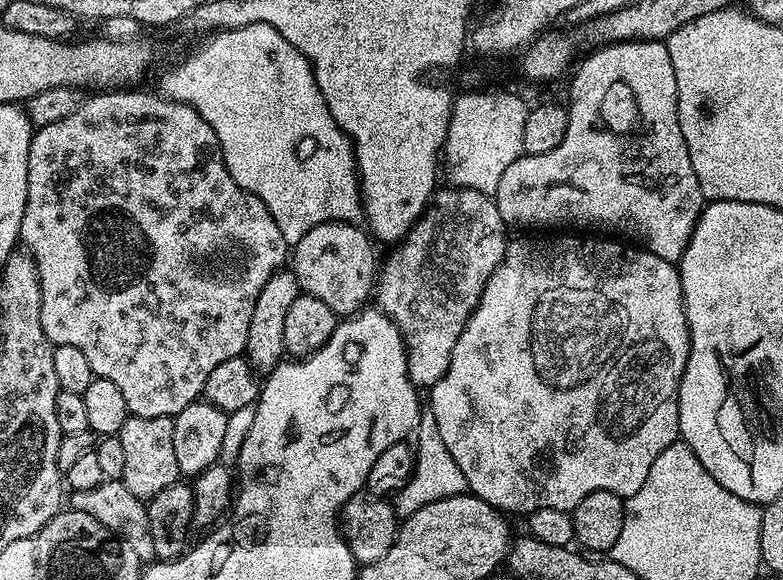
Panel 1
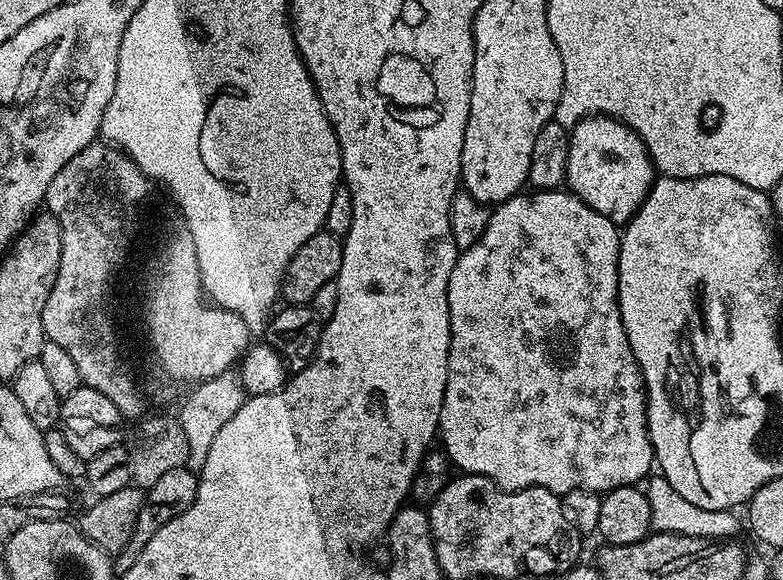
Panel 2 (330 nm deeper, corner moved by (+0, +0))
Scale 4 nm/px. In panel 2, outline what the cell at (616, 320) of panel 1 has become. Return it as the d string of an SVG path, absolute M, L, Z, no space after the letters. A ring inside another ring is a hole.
M536 190L533 196L517 194L504 201L489 215L488 224L483 234L477 238L473 245L463 249L456 257L456 264L452 267L450 282L448 283L448 309L450 310L450 326L452 327L452 345L448 351L448 381L444 391L444 401L440 411L439 439L444 439L442 445L449 461L460 467L459 471L473 476L485 476L493 480L499 488L505 488L507 492L517 492L523 488L545 488L557 494L563 494L575 488L584 488L587 492L599 492L601 494L612 491L613 488L623 488L635 485L636 480L643 481L653 471L654 453L652 443L648 437L648 415L646 413L646 393L644 390L644 377L640 375L640 367L630 350L630 342L626 338L626 330L622 326L620 317L620 303L616 300L616 287L618 286L618 254L620 253L621 229L610 218L598 214L590 206L586 206L568 190Z

